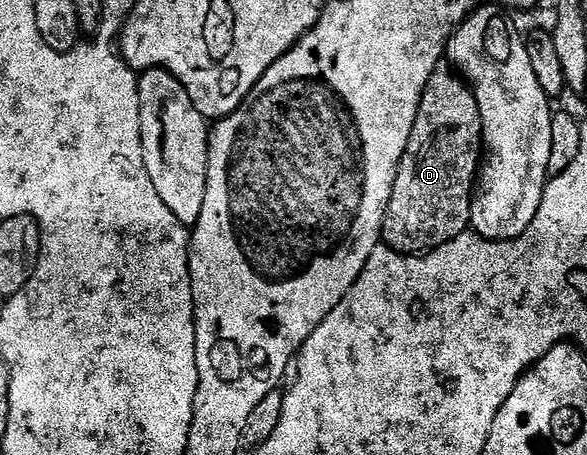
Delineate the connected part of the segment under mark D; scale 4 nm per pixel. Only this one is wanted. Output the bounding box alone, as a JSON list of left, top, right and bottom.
[381,62,481,254]

